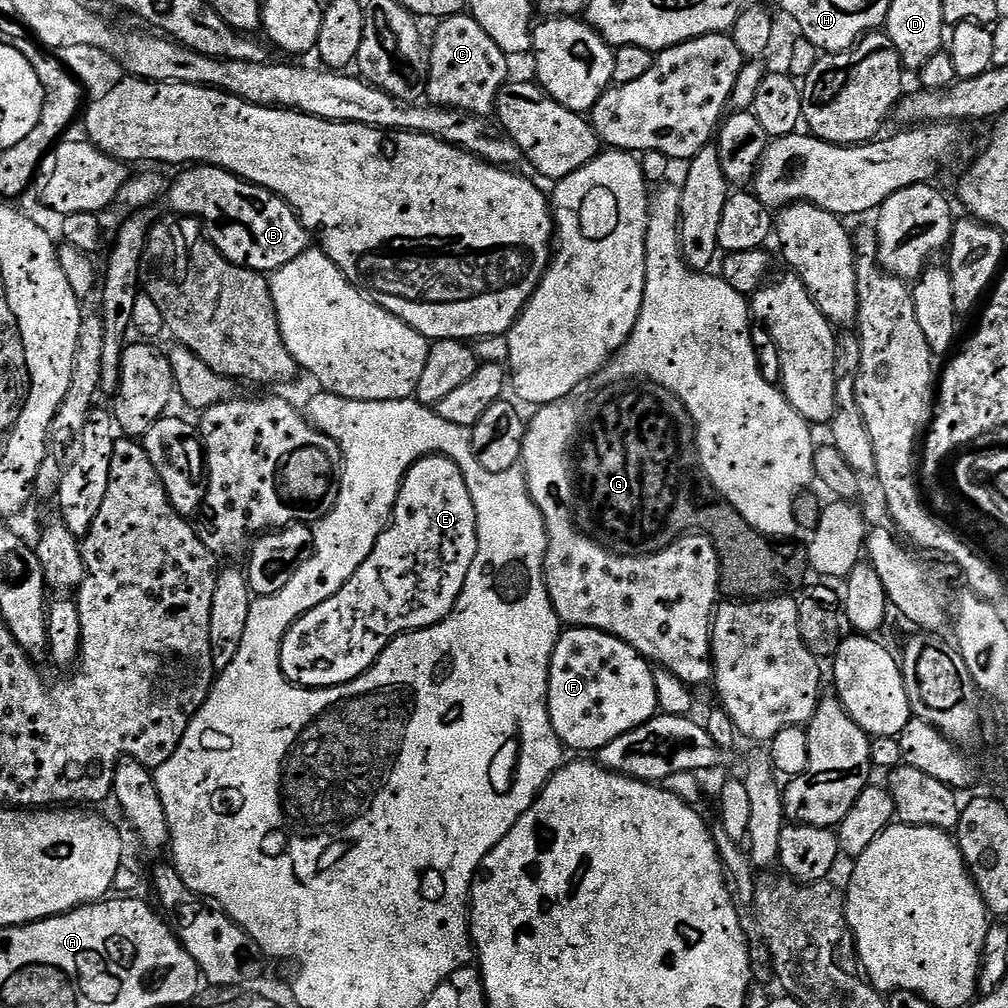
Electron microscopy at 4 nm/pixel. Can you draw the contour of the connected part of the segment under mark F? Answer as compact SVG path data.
M574 627L561 631L550 662L548 713L565 749L572 751L573 748L576 754L599 753L600 748L614 742L614 738L642 726L657 715L653 671L653 665L639 652L634 651L626 641L608 632L600 632L596 628Z

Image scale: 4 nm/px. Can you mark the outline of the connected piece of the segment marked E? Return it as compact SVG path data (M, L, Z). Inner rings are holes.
M425 456L419 460L412 469L404 475L404 481L400 484L400 493L396 499L396 505L392 511L392 523L384 529L384 532L376 539L374 550L358 566L358 570L349 580L340 587L337 592L326 602L314 606L314 610L305 612L292 624L291 639L296 639L296 649L292 652L292 668L300 672L298 683L301 688L333 688L339 684L349 684L354 678L358 678L386 650L391 640L404 635L405 632L415 632L417 628L428 628L431 624L438 624L451 614L460 599L460 591L466 582L466 574L470 574L470 566L474 562L474 554L478 550L478 538L476 537L476 515L474 514L474 502L470 498L470 490L466 486L466 478L462 478L462 469L452 460L444 456Z

